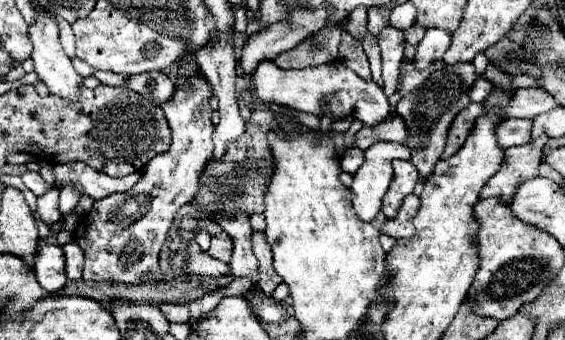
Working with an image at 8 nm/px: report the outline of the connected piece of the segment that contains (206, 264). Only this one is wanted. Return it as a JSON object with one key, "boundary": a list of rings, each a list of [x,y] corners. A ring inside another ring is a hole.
{"boundary":[[[196,242],[188,244],[188,266],[186,266],[188,274],[198,274],[198,276],[224,276],[230,274],[230,266],[214,260],[212,256],[208,256]]]}

